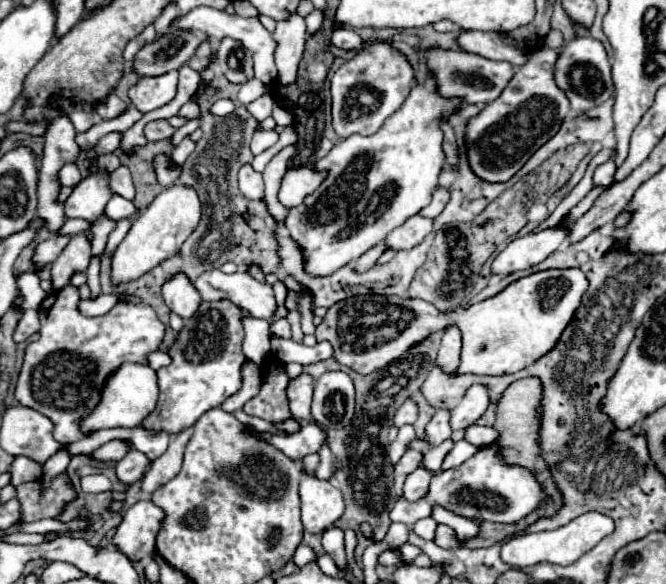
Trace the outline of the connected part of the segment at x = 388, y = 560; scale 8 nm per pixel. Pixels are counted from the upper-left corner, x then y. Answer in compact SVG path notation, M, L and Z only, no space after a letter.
M387 550L379 556L379 564L383 566L399 566L401 564L401 554L397 550Z

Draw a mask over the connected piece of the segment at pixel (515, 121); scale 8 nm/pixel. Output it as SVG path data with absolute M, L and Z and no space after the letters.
M553 48L533 50L529 64L523 64L515 72L503 94L467 124L469 164L481 180L507 182L559 130L563 118L569 114L569 100L555 84L557 58L559 52Z

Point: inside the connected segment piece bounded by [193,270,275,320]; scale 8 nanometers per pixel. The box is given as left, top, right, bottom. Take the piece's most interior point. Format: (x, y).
(240, 288)

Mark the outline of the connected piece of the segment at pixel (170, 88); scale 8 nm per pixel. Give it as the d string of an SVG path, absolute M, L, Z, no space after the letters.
M177 70L161 74L161 76L143 76L135 86L129 90L131 104L139 112L151 112L175 98L177 88Z

